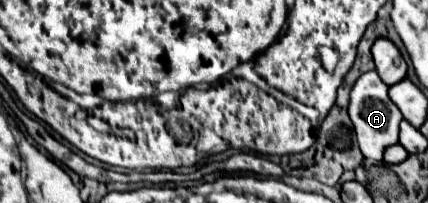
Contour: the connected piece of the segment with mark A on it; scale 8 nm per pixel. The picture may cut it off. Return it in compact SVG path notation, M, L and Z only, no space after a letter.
M368 71L368 73L360 75L360 79L354 83L354 87L350 91L348 115L354 123L354 131L356 131L356 139L358 139L358 147L362 151L362 155L368 161L380 163L384 149L398 143L398 125L402 121L402 113L390 101L388 85L382 83L382 79L376 75L376 71Z

